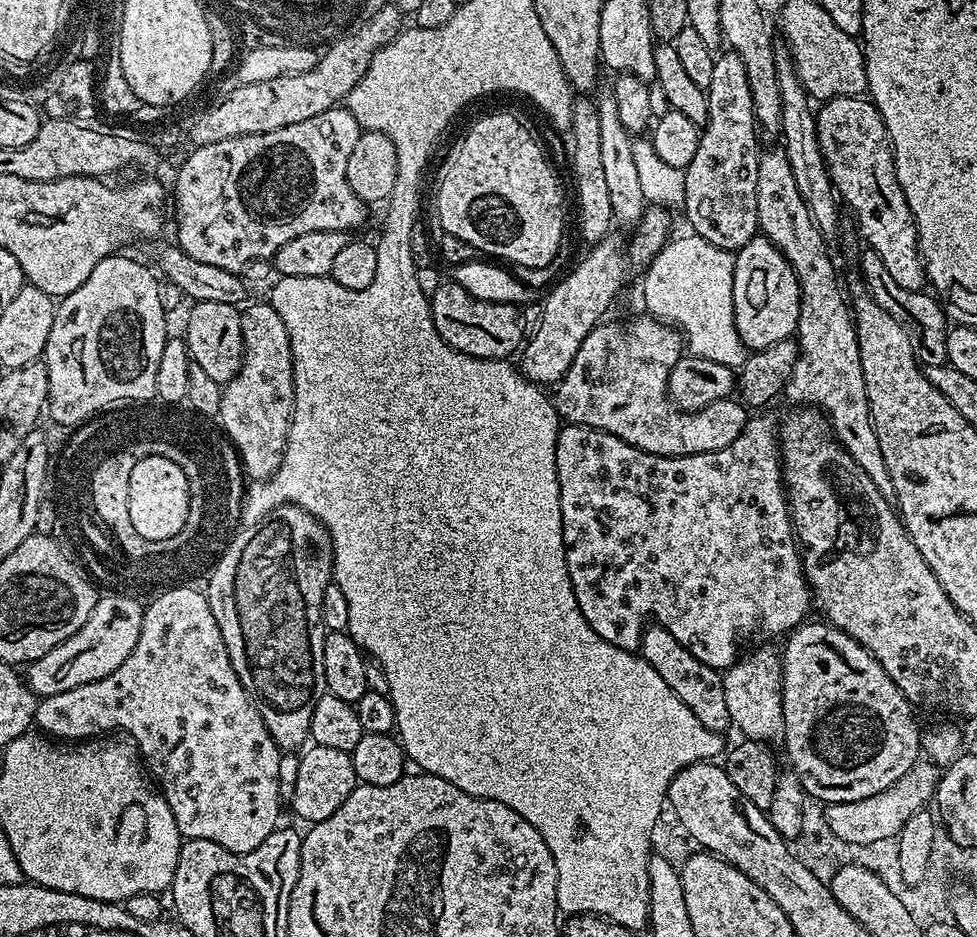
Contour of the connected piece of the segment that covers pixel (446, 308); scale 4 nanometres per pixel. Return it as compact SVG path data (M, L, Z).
M442 282L430 298L432 321L438 334L454 350L467 356L487 360L503 360L521 347L526 340L526 329L521 309L515 304L483 301L468 293L455 282Z

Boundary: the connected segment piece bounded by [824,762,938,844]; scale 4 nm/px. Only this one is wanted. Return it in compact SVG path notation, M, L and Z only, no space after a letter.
M918 762L905 776L898 778L898 782L894 782L894 786L890 786L870 798L862 798L858 802L842 802L841 804L827 805L824 810L826 822L829 823L830 830L833 831L834 835L844 843L868 844L882 838L890 838L903 830L907 820L928 804L926 803L927 800L931 801L935 797L937 783L937 765L931 762Z

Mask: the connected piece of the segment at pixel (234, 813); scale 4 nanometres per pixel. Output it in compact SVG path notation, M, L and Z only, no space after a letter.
M180 587L178 590L173 590L172 595L164 595L164 599L153 601L145 607L142 630L138 634L138 642L134 650L130 650L130 658L126 658L126 662L122 662L118 670L106 674L106 678L98 678L94 682L74 686L74 690L66 690L62 694L43 697L36 705L34 724L41 733L60 742L83 742L89 738L99 737L100 728L121 728L124 731L121 733L127 734L136 741L136 747L140 749L147 771L154 777L159 791L174 814L174 822L178 826L181 837L189 840L209 840L231 852L249 852L262 846L262 842L266 842L266 838L270 838L270 834L277 831L281 823L279 820L282 801L278 766L282 750L274 742L274 738L270 738L270 730L266 730L266 722L262 722L262 714L252 703L252 698L242 686L238 674L234 674L234 666L230 662L226 642L222 642L222 630L218 630L218 622L214 622L214 614L210 610L207 595L201 592L194 594L192 588Z

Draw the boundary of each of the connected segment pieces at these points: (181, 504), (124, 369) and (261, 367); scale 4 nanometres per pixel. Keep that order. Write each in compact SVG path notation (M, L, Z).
M153 454L136 461L130 470L130 522L142 538L172 535L183 524L189 499L187 478L178 462L166 454Z
M128 254L108 256L98 262L90 278L86 278L78 290L56 304L50 338L42 357L42 363L47 367L48 380L46 412L67 430L75 429L80 419L90 415L93 409L102 404L116 400L116 397L148 396L156 389L158 362L170 338L168 320L164 317L164 300L160 297L161 281L151 267L148 269L146 265L124 255Z
M268 302L251 304L249 303L240 314L244 358L241 362L240 372L223 385L218 424L224 429L227 438L232 441L233 447L236 448L245 473L253 481L259 482L273 476L284 457L288 431L292 425L294 370L292 369L290 338L286 334L286 326L282 326L282 318L278 318L278 310L274 310L271 303Z

